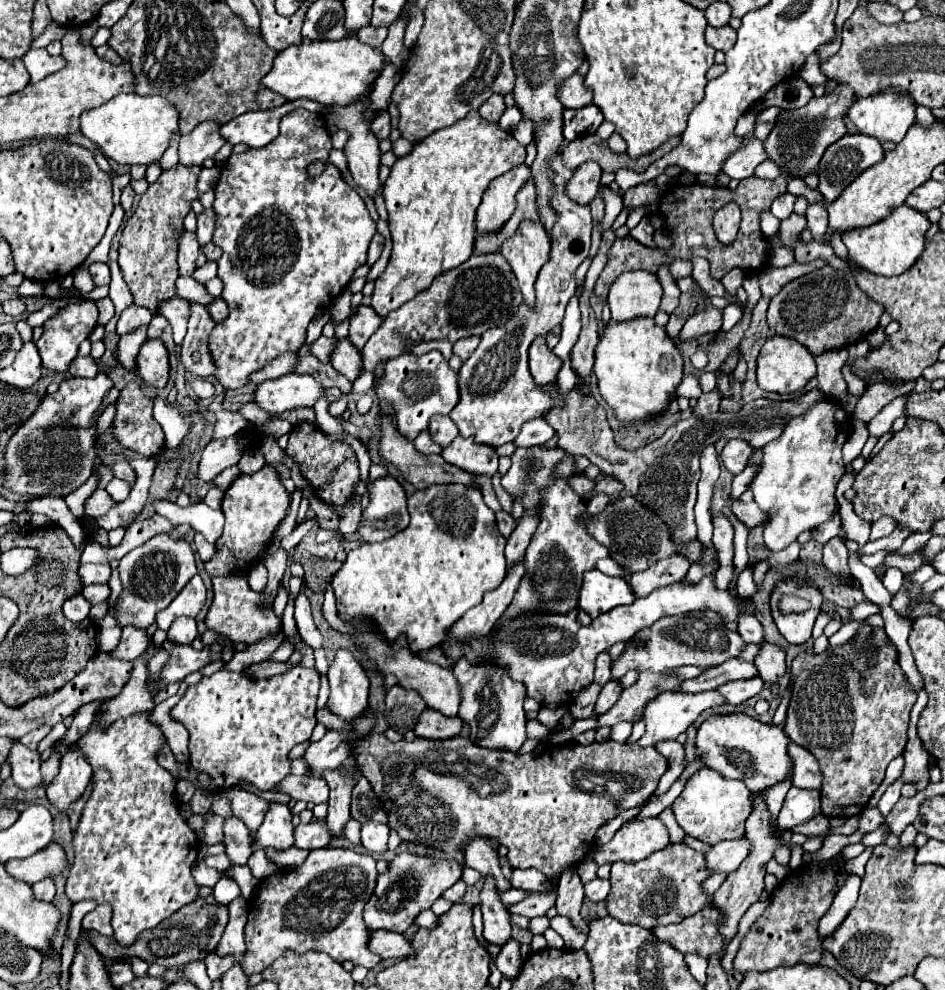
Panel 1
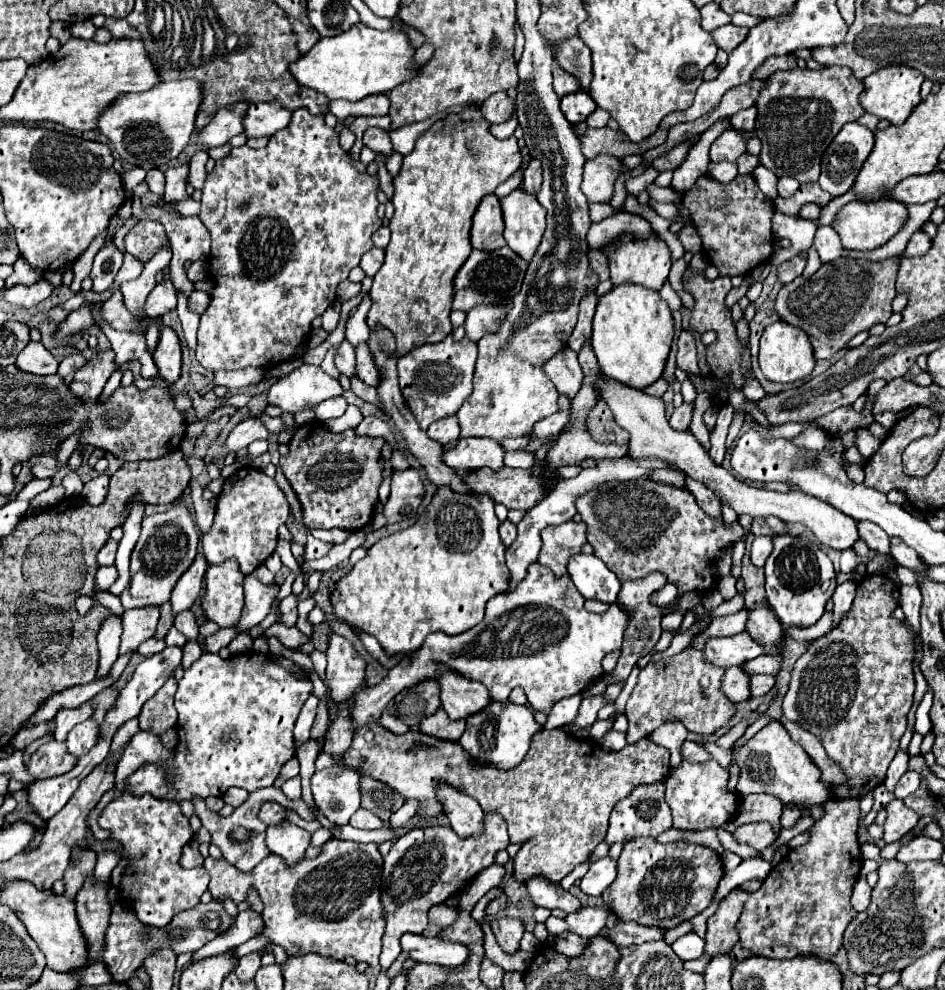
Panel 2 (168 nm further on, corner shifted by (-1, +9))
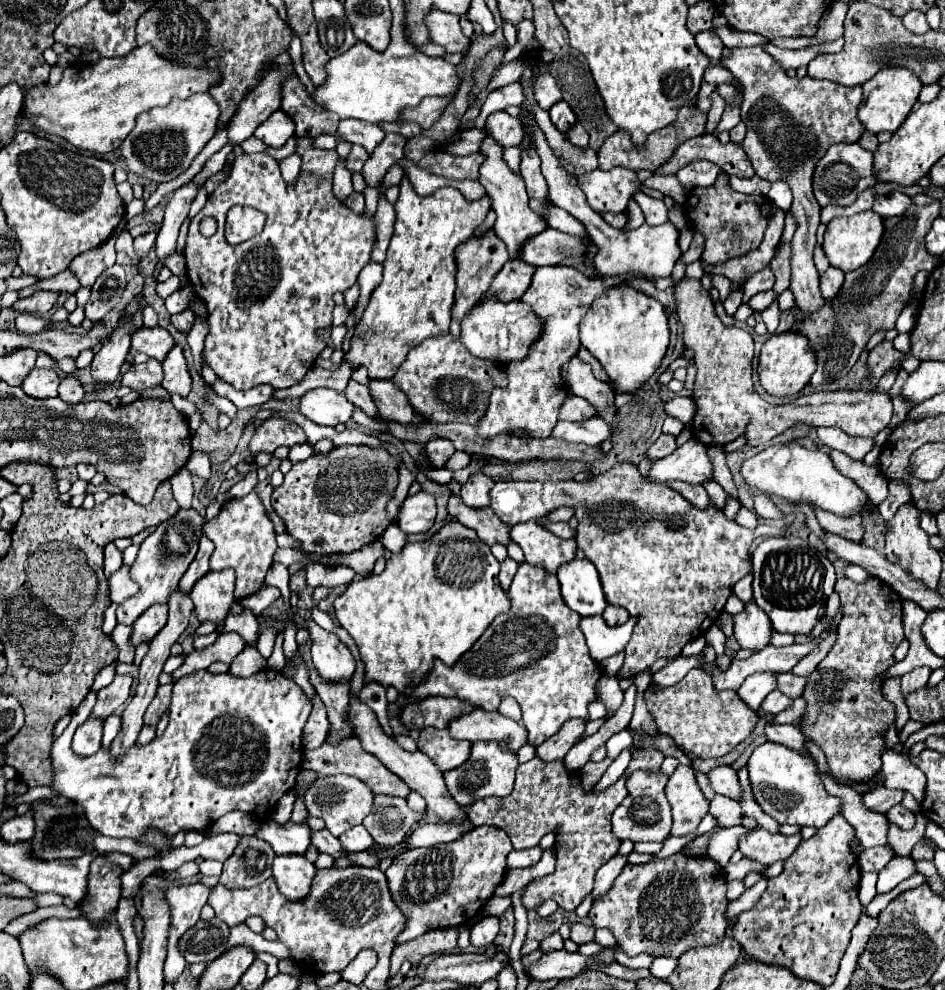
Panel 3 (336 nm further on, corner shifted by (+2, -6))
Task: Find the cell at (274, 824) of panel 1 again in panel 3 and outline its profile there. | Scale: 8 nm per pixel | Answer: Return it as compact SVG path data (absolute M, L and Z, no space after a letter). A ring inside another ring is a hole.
M275 856L273 862L273 878L277 888L291 902L301 902L309 896L315 872L317 868L305 856Z

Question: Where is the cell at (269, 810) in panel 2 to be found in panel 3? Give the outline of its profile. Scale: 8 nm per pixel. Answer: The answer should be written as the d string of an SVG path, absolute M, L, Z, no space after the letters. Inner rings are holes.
M267 820L259 826L255 836L271 844L277 856L305 854L311 846L311 828L307 824L277 824L275 820Z

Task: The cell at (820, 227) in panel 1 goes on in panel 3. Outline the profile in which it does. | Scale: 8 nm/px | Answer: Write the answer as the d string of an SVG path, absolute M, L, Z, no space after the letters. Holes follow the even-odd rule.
M829 268L823 276L821 276L821 294L825 300L833 302L837 296L839 296L839 290L843 286L843 280L845 280L845 274L837 268Z

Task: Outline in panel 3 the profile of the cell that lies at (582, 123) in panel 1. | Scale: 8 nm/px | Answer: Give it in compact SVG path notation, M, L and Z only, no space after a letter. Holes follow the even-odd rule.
M557 102L555 106L551 106L549 108L549 114L551 114L551 122L557 126L557 130L561 130L561 132L567 132L575 122L577 122L577 118L575 118L575 114L573 114L573 110L569 108L569 104L567 102Z

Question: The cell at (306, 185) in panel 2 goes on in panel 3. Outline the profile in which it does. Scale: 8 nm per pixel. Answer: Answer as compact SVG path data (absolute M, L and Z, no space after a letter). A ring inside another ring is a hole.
M297 138L297 154L303 158L303 170L295 186L287 186L283 182L279 162L275 158L257 158L257 154L237 156L229 178L217 186L189 226L183 256L193 292L209 310L209 334L205 338L207 362L221 380L229 382L237 390L249 390L259 384L289 388L305 378L309 368L313 368L315 358L327 346L327 342L317 336L317 330L331 326L331 312L335 308L333 294L345 292L357 282L361 268L369 262L375 242L373 218L349 210L333 196L331 180L339 160L337 152L317 150L313 148L311 138ZM235 204L251 206L267 216L265 230L257 238L251 238L239 246L227 244L223 234L227 210ZM205 216L213 216L219 224L211 238L201 236L199 232L199 222Z

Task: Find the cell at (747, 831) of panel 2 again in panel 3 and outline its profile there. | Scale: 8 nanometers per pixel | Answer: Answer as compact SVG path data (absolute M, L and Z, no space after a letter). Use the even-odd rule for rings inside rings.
M763 828L751 830L749 836L741 838L739 850L743 852L743 856L767 866L773 864L777 860L787 860L797 846L801 844L801 834L793 834L793 836L781 836L781 834L771 834Z

